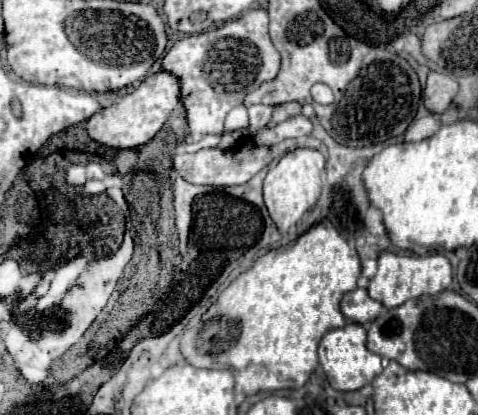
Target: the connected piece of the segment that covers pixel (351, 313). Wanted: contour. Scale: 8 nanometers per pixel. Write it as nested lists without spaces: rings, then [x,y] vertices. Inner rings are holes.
[[[357,288],[353,292],[347,292],[341,300],[341,312],[345,314],[345,318],[357,322],[357,324],[371,324],[379,312],[381,312],[383,304],[373,300],[365,288]]]

